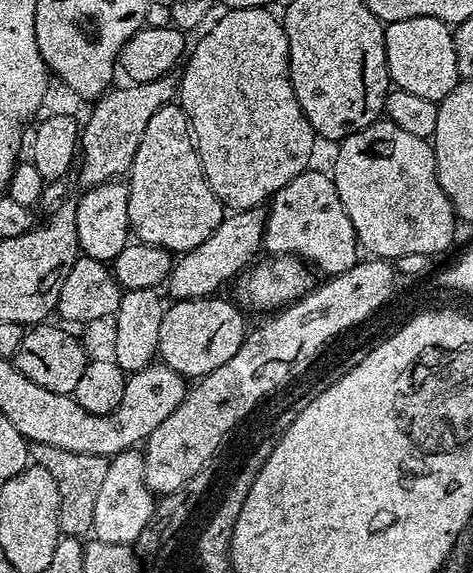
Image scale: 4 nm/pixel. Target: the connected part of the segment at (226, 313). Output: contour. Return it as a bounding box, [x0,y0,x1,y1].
[158,295,248,379]

